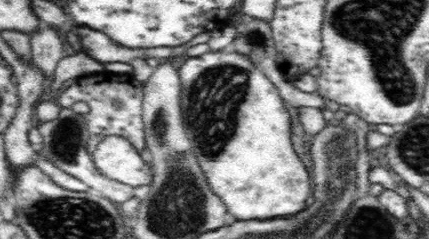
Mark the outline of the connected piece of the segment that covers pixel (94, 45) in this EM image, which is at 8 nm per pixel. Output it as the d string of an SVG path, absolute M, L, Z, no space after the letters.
M80 28L78 35L82 38L82 46L88 56L98 58L98 62L126 62L130 64L132 60L140 58L140 60L148 60L150 54L148 50L130 50L124 46L118 46L114 42L110 42L110 38L98 30L90 30L90 28Z

